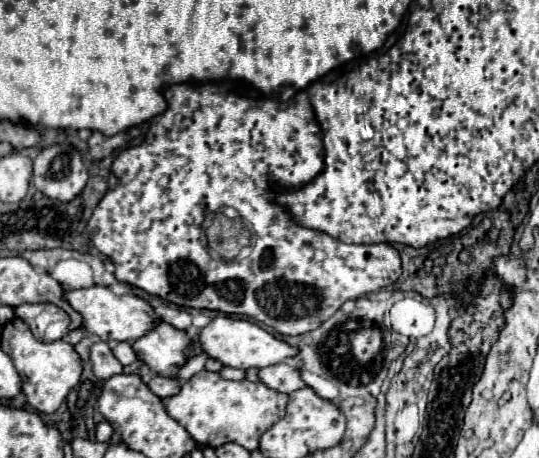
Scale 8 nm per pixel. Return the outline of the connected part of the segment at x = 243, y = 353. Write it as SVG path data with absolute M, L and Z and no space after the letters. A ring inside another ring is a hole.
M215 317L205 329L201 329L199 337L205 353L213 359L219 359L223 365L229 367L239 367L239 369L251 369L251 367L269 367L283 363L289 357L295 357L299 353L297 347L291 347L289 343L273 337L269 331L259 327L253 321L247 319L235 319L235 317Z

